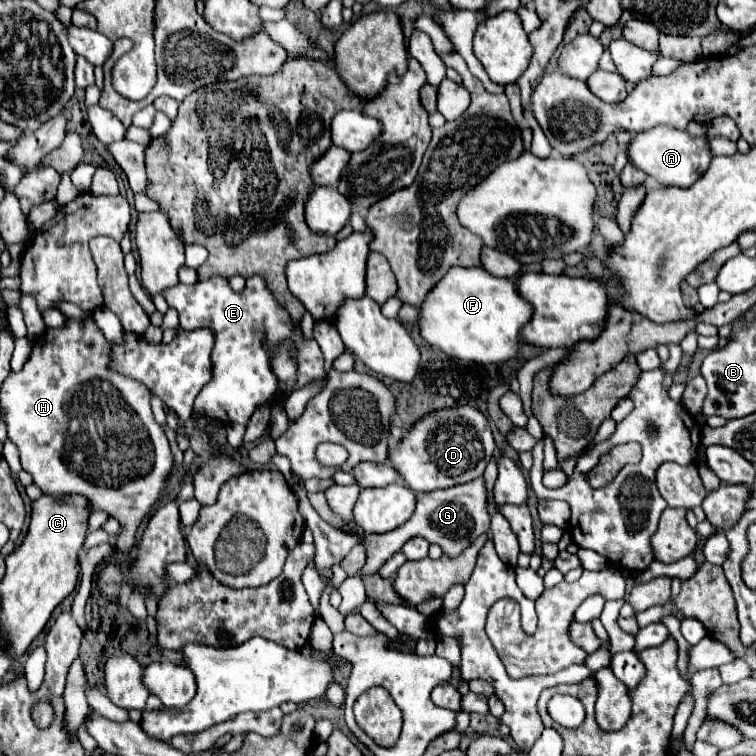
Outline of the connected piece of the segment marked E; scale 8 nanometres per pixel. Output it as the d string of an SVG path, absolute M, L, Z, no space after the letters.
M211 277L207 281L197 281L195 285L177 285L165 291L165 299L171 307L175 307L179 311L179 321L181 327L191 331L191 329L199 329L199 327L209 327L215 331L217 341L215 341L215 349L213 349L213 379L201 389L201 393L195 399L195 407L193 407L193 423L197 427L197 419L201 415L207 417L215 417L221 423L241 423L247 425L253 411L261 405L261 403L271 403L275 393L277 393L277 377L271 371L269 365L269 351L273 347L277 347L283 339L293 339L297 345L297 389L307 385L313 379L321 379L325 377L325 369L323 369L323 353L317 345L317 341L305 341L301 335L301 329L293 325L293 319L287 315L285 309L281 309L281 305L277 305L277 301L273 299L271 291L267 289L265 281L261 277L249 277L245 291L243 293L235 293L225 277Z

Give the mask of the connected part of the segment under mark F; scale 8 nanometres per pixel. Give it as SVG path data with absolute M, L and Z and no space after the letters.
M453 267L429 291L421 311L421 335L443 353L475 363L505 363L517 357L521 329L531 321L533 305L523 299L515 281L499 279L481 267Z

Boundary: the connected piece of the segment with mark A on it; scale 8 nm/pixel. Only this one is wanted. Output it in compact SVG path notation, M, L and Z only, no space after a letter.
M653 127L649 131L639 133L631 145L629 145L629 157L631 161L645 171L647 175L655 177L663 185L675 185L675 187L689 187L705 173L705 169L711 163L711 149L707 145L707 137L693 137L689 131L679 131L673 127Z

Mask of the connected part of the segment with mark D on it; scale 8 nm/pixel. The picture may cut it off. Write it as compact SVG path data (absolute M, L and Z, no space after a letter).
M475 407L441 409L421 419L397 449L389 451L389 463L401 473L413 491L437 491L481 477L493 453L493 435L487 419Z

